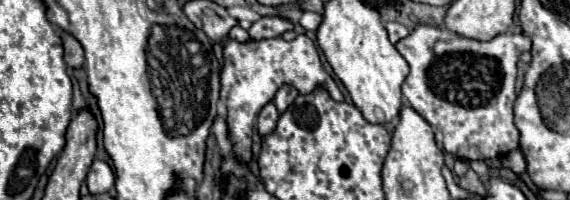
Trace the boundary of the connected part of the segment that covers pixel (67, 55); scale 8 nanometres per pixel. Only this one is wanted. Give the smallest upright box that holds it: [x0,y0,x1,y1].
[62,35,84,69]

